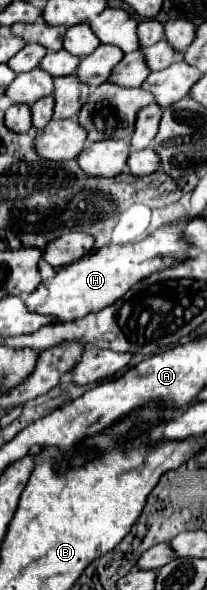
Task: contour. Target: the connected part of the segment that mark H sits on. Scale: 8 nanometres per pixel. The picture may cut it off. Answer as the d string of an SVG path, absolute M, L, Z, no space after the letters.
M190 216L178 220L170 226L164 226L160 230L156 230L152 236L148 236L146 240L136 242L136 244L102 246L94 254L68 264L56 276L40 282L40 288L36 288L36 292L32 292L32 296L24 298L24 304L28 306L30 312L50 316L58 322L76 320L90 312L98 312L106 306L112 306L120 296L124 296L124 292L128 292L132 288L132 284L136 284L138 280L144 280L152 272L174 266L176 258L186 256L188 244L184 242L184 232L178 230L176 226L180 222L186 224L188 220L190 220Z

